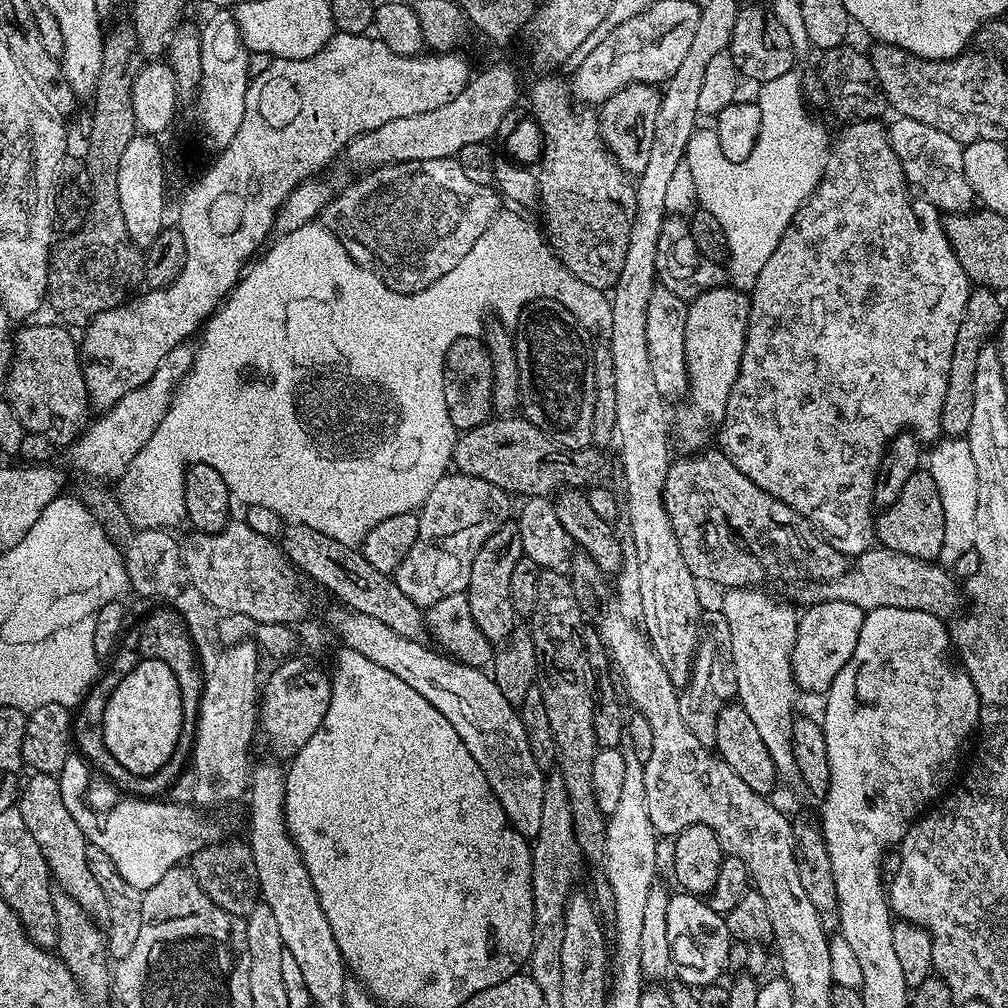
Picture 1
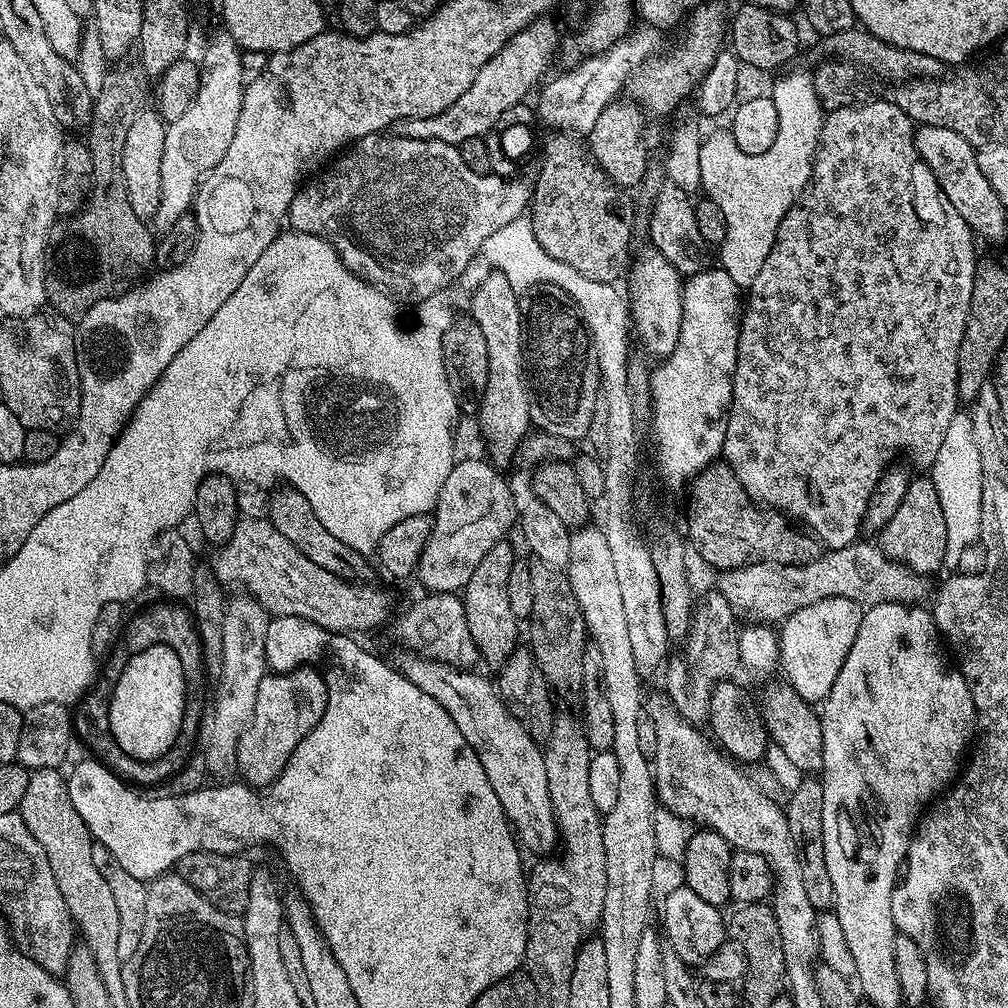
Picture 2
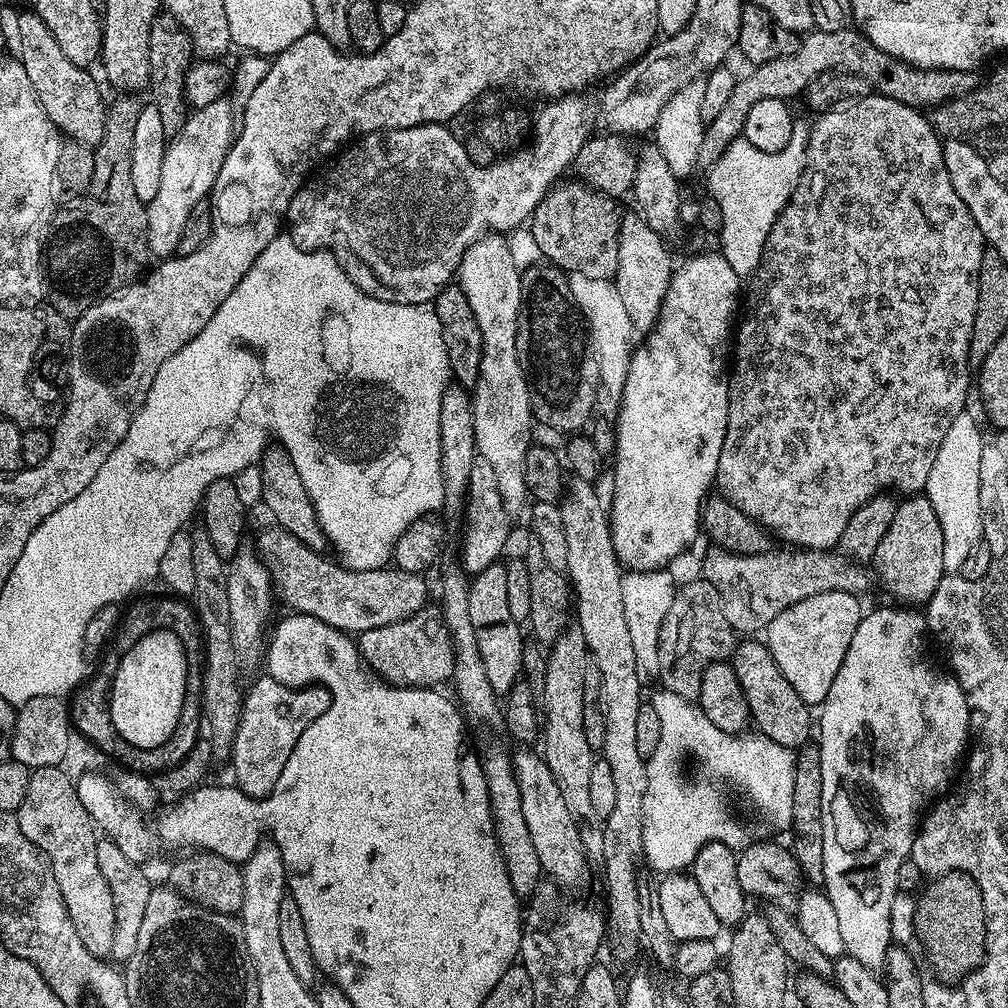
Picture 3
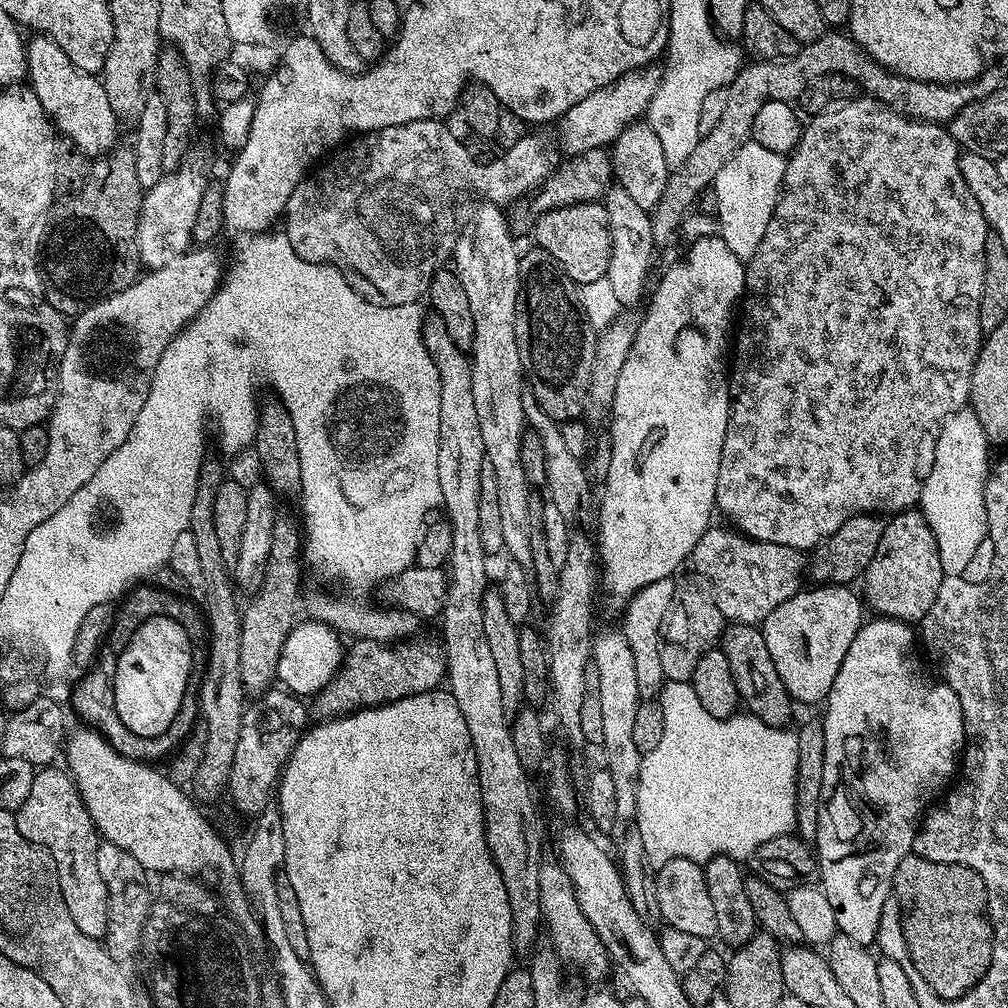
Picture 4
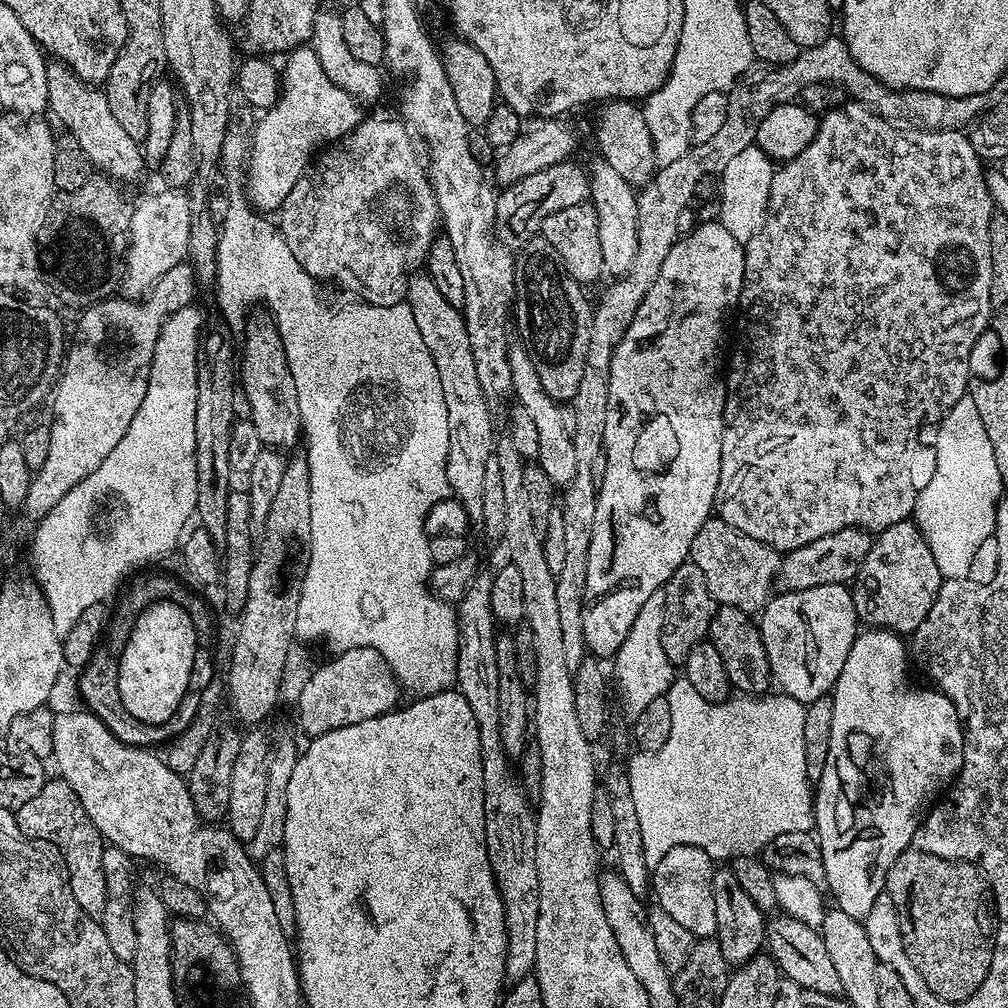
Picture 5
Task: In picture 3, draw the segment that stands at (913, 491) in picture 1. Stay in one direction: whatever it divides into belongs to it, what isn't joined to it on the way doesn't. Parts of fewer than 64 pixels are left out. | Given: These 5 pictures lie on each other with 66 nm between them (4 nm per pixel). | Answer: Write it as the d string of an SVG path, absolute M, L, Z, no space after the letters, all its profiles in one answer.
M908 494L897 503L894 510L894 519L890 527L886 529L886 535L882 537L882 543L878 545L874 557L876 572L884 583L884 588L892 596L897 596L897 601L908 606L927 605L928 599L934 594L938 582L945 576L944 563L942 562L942 522L938 522L938 514L934 514L934 506L929 502L927 495Z

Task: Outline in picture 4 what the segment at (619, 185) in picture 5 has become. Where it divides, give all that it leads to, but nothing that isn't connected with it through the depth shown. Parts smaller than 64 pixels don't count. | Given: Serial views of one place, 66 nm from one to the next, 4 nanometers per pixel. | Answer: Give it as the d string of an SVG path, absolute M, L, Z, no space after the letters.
M613 186L604 193L602 203L606 214L610 218L610 238L612 239L612 257L606 279L614 289L621 306L636 304L643 301L644 287L648 284L648 275L652 272L652 255L658 252L658 245L654 242L652 218L649 212L642 210L626 190Z

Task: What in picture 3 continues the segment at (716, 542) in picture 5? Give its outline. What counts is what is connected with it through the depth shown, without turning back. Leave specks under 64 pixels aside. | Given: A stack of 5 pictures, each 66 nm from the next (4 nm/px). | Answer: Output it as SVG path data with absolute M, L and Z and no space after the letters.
M713 547L713 552L704 560L703 579L718 590L722 610L726 614L726 622L737 634L760 634L767 629L774 618L782 610L794 606L794 602L802 602L802 598L814 598L814 594L823 592L850 592L864 594L868 588L868 572L863 563L849 560L847 556L836 550L821 550L819 548L805 548L803 550L784 550L788 552L774 552L768 550L762 553L736 553L725 548Z

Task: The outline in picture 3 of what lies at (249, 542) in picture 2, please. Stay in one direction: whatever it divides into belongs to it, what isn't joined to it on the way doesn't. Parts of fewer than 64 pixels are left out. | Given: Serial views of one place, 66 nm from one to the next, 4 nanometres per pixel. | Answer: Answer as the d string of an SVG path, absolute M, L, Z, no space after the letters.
M279 525L264 529L256 540L256 550L267 566L277 595L296 612L306 613L327 625L349 634L359 634L378 626L392 625L413 616L427 605L428 586L421 573L404 571L395 566L376 568L374 571L355 572L337 561L326 560L323 553L315 552Z

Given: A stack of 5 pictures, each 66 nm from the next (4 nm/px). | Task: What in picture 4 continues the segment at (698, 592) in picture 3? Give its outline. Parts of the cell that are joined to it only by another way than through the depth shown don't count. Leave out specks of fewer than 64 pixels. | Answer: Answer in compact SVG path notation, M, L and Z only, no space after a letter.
M695 570L689 573L689 576L679 577L674 598L660 628L658 658L662 658L665 681L691 681L698 660L702 658L702 654L706 654L721 643L726 627L724 615L722 610L718 610L716 595L708 579Z

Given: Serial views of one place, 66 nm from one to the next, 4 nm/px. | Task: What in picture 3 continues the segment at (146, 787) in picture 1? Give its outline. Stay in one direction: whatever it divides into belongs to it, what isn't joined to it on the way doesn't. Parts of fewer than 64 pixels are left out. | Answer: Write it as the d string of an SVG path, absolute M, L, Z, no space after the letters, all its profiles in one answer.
M116 654L107 656L108 655L105 655L103 659L99 661L99 663L101 662L100 669L98 669L93 676L91 673L91 675L87 677L83 687L71 693L71 727L75 729L77 733L80 731L81 734L86 739L90 740L100 751L122 764L123 769L141 774L153 774L152 772L156 772L155 774L163 774L167 772L169 768L173 768L178 762L182 762L182 758L186 758L186 754L190 754L190 750L194 750L196 741L201 739L202 709L201 700L196 696L196 676L192 676L191 690L186 690L184 692L182 714L180 715L180 721L172 737L160 747L134 747L130 746L124 738L116 735L113 719L110 717L108 695L112 693L112 683L114 682L114 674L118 670L120 656Z

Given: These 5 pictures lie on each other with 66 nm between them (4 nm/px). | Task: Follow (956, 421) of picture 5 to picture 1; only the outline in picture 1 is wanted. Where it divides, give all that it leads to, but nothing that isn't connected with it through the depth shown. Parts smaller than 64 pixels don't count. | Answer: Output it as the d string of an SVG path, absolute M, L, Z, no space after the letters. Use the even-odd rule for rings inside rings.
M944 438L935 445L932 461L927 461L926 471L938 482L938 494L942 498L942 514L946 518L946 534L942 538L939 563L954 566L966 550L974 547L978 526L978 470L974 454L967 439ZM937 447L937 448L936 448Z

